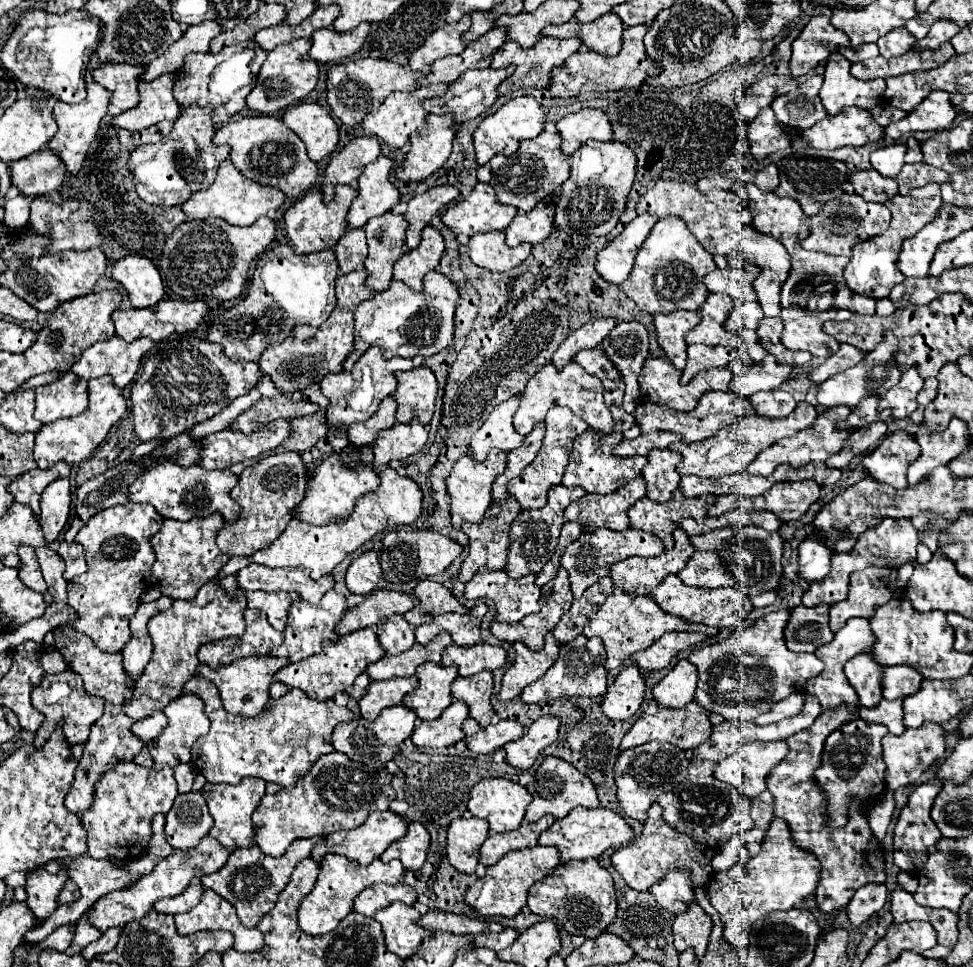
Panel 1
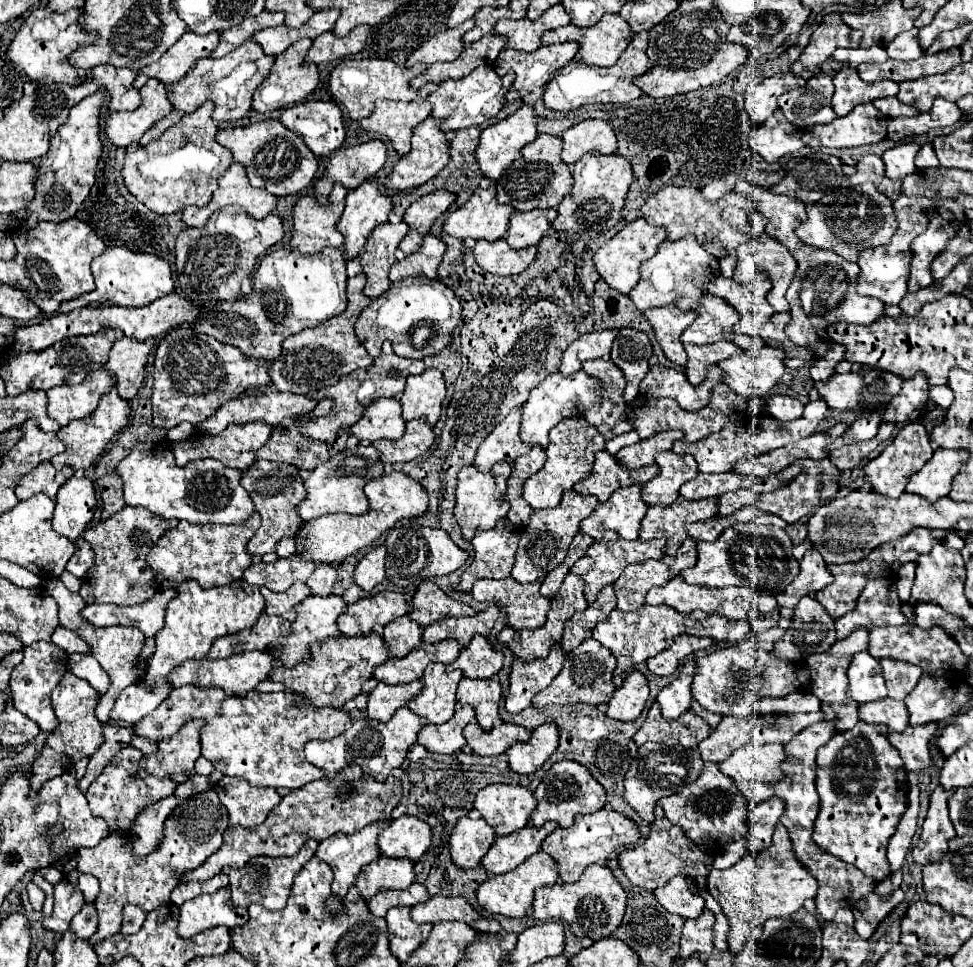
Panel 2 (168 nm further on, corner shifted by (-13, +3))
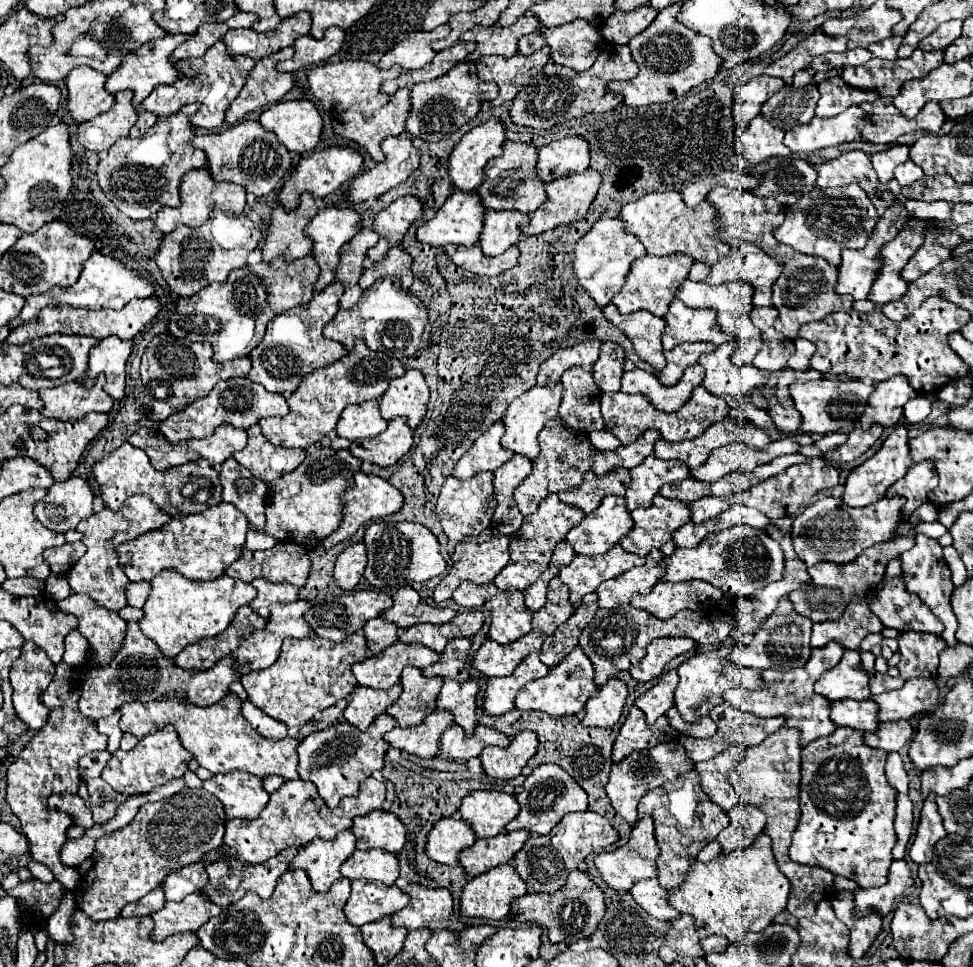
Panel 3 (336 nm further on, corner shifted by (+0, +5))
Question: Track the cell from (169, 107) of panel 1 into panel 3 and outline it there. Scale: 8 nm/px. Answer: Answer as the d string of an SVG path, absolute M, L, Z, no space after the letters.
M133 90L115 94L115 106L109 112L95 116L89 122L79 124L77 140L93 152L109 150L117 138L127 136L137 122L137 110L133 106Z

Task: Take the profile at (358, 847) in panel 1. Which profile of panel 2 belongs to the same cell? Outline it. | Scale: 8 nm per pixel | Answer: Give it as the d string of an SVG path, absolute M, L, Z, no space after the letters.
M374 822L374 824L370 824L370 826L362 828L362 830L356 830L354 834L342 834L342 832L338 832L338 834L334 834L334 836L330 836L330 838L326 838L326 840L322 840L318 844L316 856L322 862L326 862L332 868L332 872L334 872L332 890L334 890L336 896L344 898L346 892L348 892L348 888L356 884L356 876L358 876L360 868L366 866L366 864L370 864L370 862L374 862L380 856L380 850L378 850L378 834L380 834L380 830L386 824L388 822Z

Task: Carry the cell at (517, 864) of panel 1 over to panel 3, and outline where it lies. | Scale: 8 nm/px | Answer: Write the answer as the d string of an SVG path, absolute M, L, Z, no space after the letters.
M503 864L465 884L461 894L461 914L503 920L511 910L511 900L523 894L527 894L527 884L511 864Z

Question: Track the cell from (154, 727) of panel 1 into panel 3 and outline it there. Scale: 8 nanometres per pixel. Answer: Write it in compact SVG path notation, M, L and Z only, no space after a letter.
M227 694L225 700L205 708L191 702L171 698L171 700L153 700L153 702L129 702L121 706L119 726L123 732L131 732L137 738L161 730L165 724L173 724L183 746L193 754L193 758L213 774L225 774L233 770L245 770L257 778L281 776L285 780L297 780L297 746L301 736L287 736L281 740L269 740L261 736L241 714L243 700L237 694Z

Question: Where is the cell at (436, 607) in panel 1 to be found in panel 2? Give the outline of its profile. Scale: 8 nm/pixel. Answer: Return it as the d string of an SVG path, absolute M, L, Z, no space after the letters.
M426 580L418 586L410 604L412 604L412 608L410 608L408 616L424 628L442 620L442 618L448 618L448 616L474 616L476 614L474 608L448 598L430 580Z

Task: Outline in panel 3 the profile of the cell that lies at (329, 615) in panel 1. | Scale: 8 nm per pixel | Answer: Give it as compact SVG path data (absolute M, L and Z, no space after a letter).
M297 600L293 604L273 604L271 606L271 616L269 622L263 630L255 630L249 638L241 640L239 648L233 652L237 664L239 664L239 672L245 674L249 670L261 670L261 668L269 668L281 654L281 642L285 638L307 638L311 634L311 626L305 620L305 612L311 608L311 602L307 600Z

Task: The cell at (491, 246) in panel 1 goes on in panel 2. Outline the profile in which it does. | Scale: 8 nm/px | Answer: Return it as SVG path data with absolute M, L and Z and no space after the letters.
M502 238L496 242L478 240L472 252L482 270L498 276L512 276L524 272L530 266L536 256L536 246L512 250Z

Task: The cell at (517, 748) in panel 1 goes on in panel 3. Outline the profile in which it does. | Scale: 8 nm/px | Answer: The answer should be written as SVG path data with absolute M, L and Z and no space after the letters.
M523 730L511 738L511 744L507 748L499 746L487 746L481 754L481 764L487 776L511 780L521 774L529 758L537 752L539 740L537 734L531 730Z

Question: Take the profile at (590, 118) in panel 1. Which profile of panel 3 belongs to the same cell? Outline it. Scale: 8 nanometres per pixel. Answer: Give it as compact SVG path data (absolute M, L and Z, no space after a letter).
M567 136L539 148L537 172L543 182L585 168L589 168L589 142L583 136Z

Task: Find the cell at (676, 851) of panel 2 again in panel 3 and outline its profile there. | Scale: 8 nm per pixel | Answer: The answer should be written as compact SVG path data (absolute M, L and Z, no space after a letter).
M643 816L635 826L633 832L629 836L629 842L621 848L615 848L611 852L599 852L595 856L595 866L601 872L603 880L615 888L615 890L629 890L635 882L639 880L647 880L647 878L655 878L657 876L657 856L659 856L659 846L655 840L655 826L653 826L653 818L651 816Z

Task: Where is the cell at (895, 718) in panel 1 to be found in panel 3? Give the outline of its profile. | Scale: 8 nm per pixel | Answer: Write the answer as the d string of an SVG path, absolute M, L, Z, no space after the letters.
M869 698L863 702L841 700L831 704L831 718L837 726L851 726L857 730L877 730L879 726L879 706Z

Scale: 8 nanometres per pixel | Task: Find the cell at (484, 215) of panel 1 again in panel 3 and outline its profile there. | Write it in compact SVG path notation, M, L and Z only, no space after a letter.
M455 190L447 202L437 210L435 218L425 222L423 226L417 228L417 240L423 244L431 244L431 246L447 246L447 244L463 244L463 246L477 246L479 244L479 236L481 236L481 228L485 222L485 206L481 202L481 198L477 196L477 192L463 192L463 190Z

